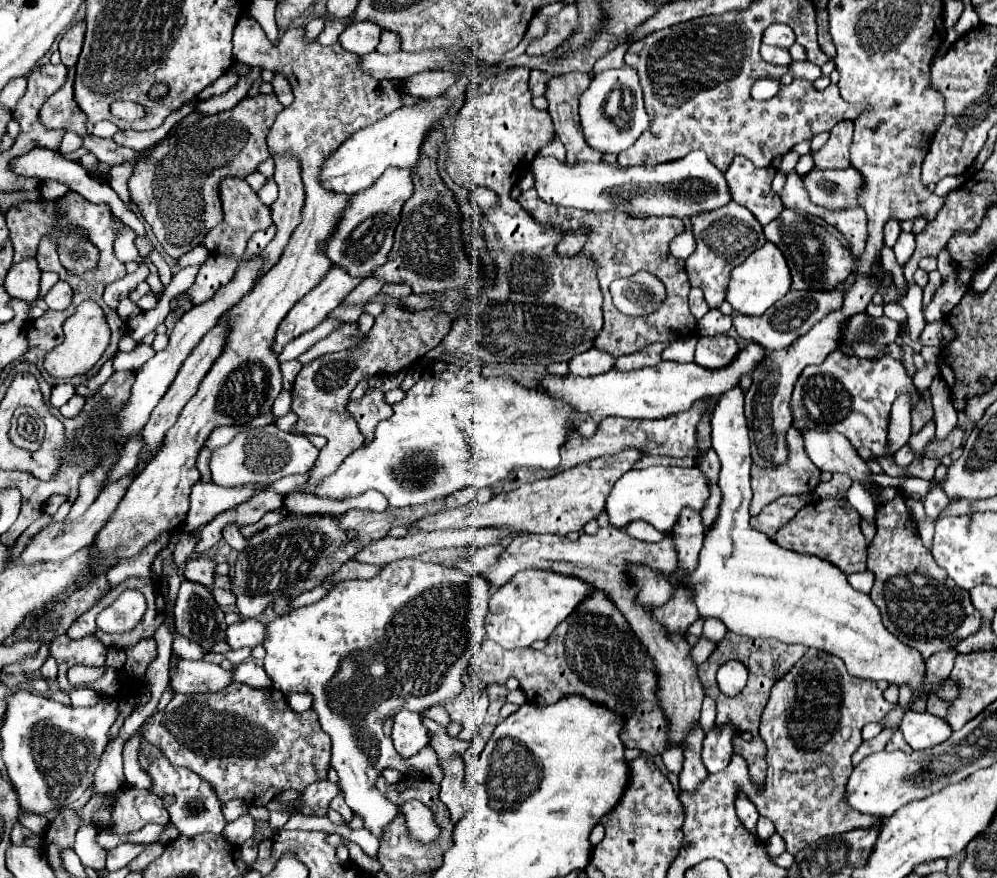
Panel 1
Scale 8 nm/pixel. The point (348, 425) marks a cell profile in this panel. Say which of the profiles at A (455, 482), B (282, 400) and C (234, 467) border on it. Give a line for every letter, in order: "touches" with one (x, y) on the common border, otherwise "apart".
A: touches (337, 465)
B: touches (291, 400)
C: touches (316, 460)

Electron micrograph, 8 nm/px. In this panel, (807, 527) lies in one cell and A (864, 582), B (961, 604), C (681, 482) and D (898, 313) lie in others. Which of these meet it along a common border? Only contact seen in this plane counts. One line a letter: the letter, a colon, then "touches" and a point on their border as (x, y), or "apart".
A: touches (856, 572)
B: touches (866, 556)
C: apart
D: apart

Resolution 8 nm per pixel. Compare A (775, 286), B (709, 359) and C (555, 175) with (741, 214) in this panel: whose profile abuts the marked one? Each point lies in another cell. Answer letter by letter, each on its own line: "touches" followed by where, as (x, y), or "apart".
A: touches (740, 264)
B: apart
C: touches (710, 211)

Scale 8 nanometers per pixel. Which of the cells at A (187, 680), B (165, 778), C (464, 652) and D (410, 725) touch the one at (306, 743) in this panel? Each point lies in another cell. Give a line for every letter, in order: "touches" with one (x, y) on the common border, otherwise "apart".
A: touches (202, 692)
B: touches (198, 775)
C: touches (324, 731)
D: apart

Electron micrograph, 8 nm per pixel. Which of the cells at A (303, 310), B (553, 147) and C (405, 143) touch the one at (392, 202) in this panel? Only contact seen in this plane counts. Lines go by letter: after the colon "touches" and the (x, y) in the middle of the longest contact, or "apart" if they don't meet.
A: touches (346, 272)
B: apart
C: touches (379, 177)

